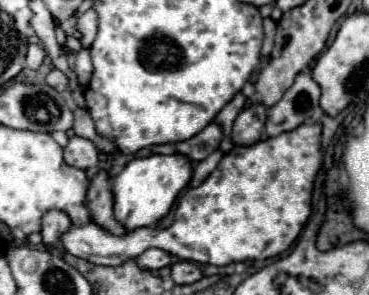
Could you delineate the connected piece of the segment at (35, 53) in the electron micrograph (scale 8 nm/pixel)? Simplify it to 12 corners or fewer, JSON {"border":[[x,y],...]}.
{"border":[[40,44],[28,46],[26,66],[38,70],[46,56]]}

